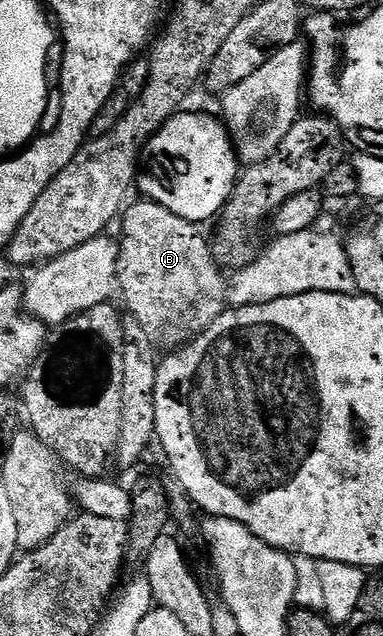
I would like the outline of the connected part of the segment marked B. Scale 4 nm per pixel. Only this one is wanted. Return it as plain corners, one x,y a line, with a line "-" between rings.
139,201
127,208
123,212
122,220
124,219
124,239
122,238
122,246
120,248
120,270
118,272
118,291
119,294
124,294
124,303
128,306
130,314
136,318
135,323
139,330
146,333
146,337
150,337
150,341
154,341
157,347
161,349
179,349
186,346
187,343
197,339
206,329
210,329
210,325
214,325
214,321
218,321
218,317
222,317
224,311
229,310
228,305
228,279
225,272
222,270
221,264
218,262
213,244
203,235
201,228
195,223
186,221
182,217
178,217
178,213
170,213
170,209
166,209
160,203
151,201

